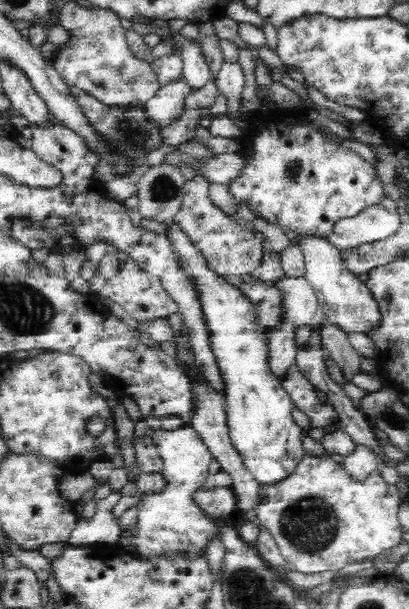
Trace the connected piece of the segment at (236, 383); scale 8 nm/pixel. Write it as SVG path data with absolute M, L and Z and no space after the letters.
M167 223L166 233L173 242L181 268L193 276L201 294L201 306L211 330L211 344L218 357L226 384L224 397L229 437L255 480L263 487L277 485L287 479L304 459L301 428L292 418L293 404L281 388L281 381L273 379L267 369L267 334L254 323L251 304L233 286L233 280L211 271L206 259L195 249L189 238L174 225Z

